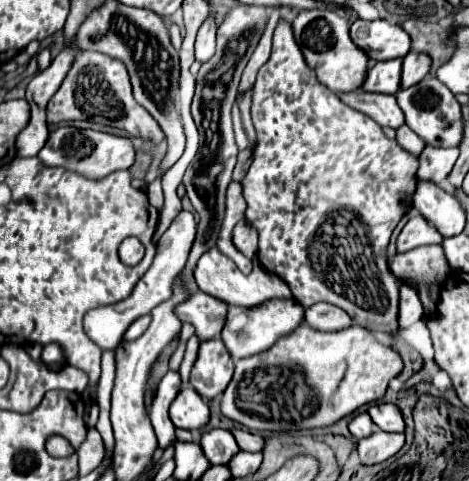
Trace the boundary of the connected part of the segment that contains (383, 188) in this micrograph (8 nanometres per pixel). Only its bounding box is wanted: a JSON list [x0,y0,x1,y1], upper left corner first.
[241,17,419,333]

